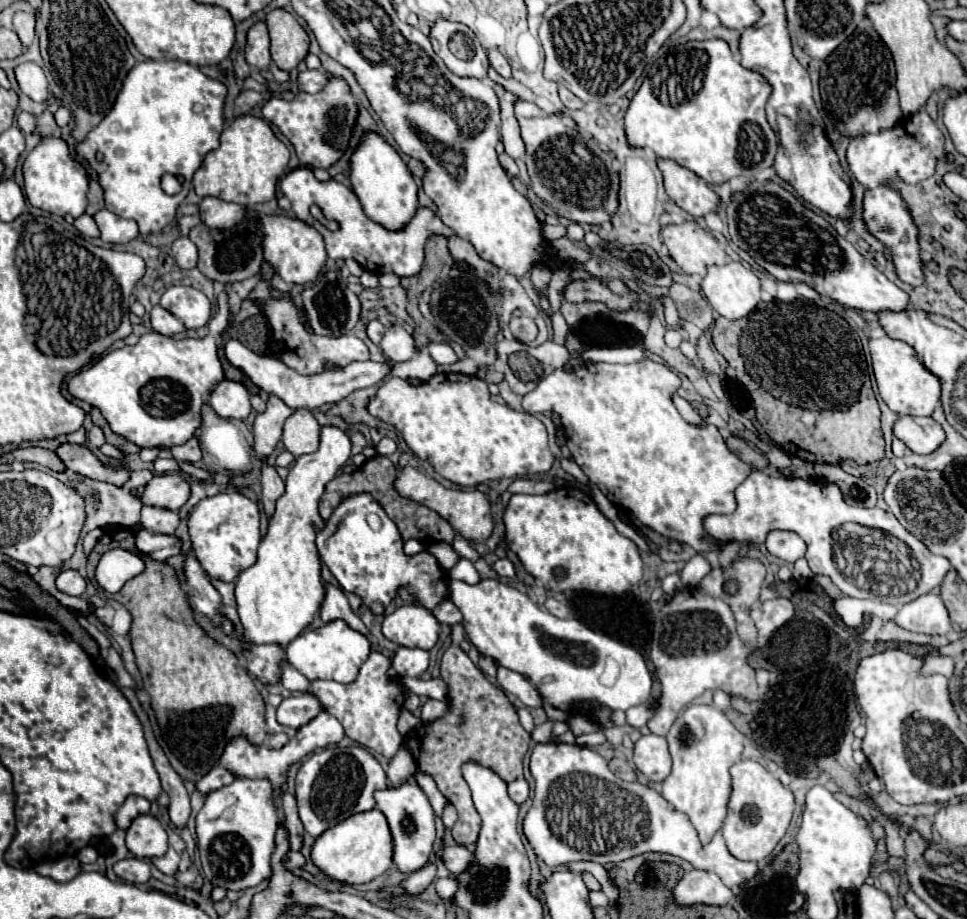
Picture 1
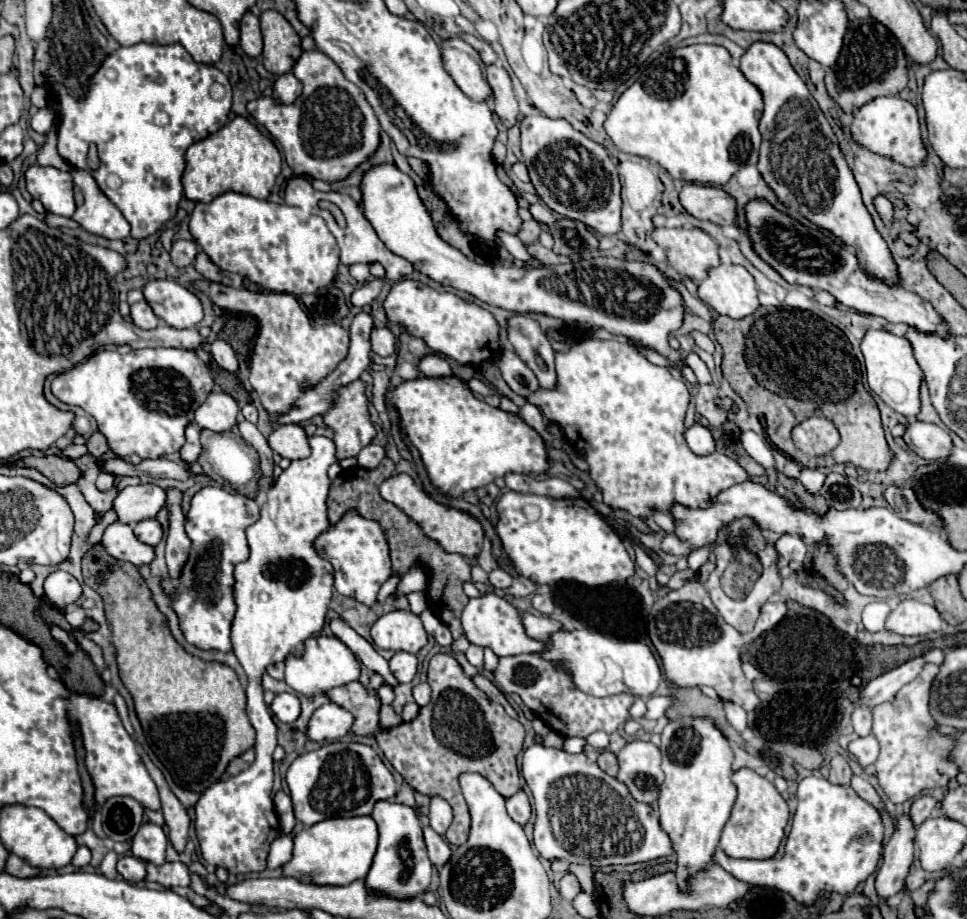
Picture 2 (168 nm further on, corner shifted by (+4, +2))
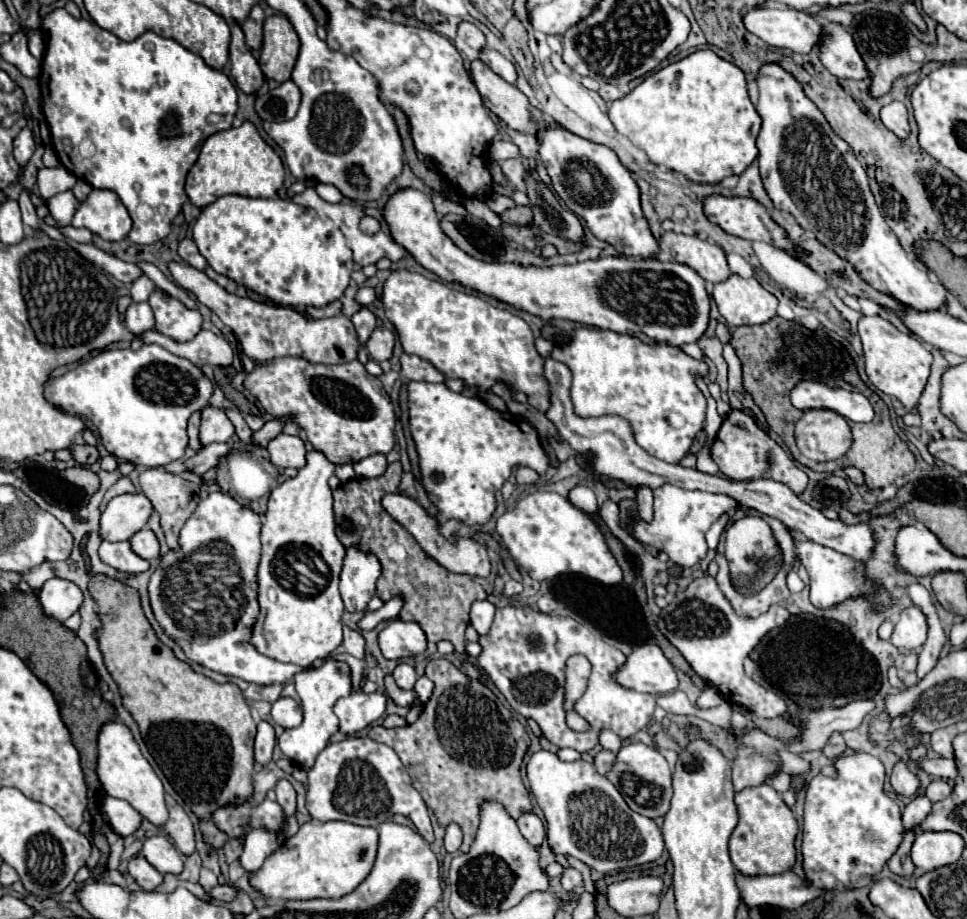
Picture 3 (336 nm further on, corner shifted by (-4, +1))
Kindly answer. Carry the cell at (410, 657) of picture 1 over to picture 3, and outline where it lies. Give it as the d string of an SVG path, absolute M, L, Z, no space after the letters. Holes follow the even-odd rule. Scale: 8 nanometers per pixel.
M400 663L394 671L392 671L392 677L396 681L396 685L400 689L414 689L414 683L416 683L416 671L412 665L406 665L406 663Z

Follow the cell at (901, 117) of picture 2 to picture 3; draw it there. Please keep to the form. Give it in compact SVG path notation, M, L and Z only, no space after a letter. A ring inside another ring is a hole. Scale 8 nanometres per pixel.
M892 101L888 105L882 107L880 111L880 117L882 117L882 123L894 133L898 135L900 139L908 137L910 133L910 123L908 123L908 109L902 101Z

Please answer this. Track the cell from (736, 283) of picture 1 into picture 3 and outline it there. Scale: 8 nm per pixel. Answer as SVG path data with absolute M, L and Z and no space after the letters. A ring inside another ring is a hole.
M730 275L726 281L714 285L712 297L714 297L716 305L718 305L718 311L726 319L728 327L768 323L776 315L776 307L778 307L778 299L770 291L766 291L754 277L742 279L740 275Z

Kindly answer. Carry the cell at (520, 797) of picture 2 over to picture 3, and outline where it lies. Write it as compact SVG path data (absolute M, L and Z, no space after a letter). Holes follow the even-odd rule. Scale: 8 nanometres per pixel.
M524 813L520 819L518 819L518 829L520 833L524 835L524 839L532 845L532 847L540 847L546 839L546 831L542 827L542 821L538 819L538 815L534 813Z

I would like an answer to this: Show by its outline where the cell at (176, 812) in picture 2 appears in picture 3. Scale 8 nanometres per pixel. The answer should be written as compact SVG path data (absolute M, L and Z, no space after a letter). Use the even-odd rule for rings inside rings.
M166 795L166 805L170 811L170 817L164 825L164 831L170 835L170 839L174 841L180 853L192 855L194 853L194 827L192 827L190 817L170 795Z

